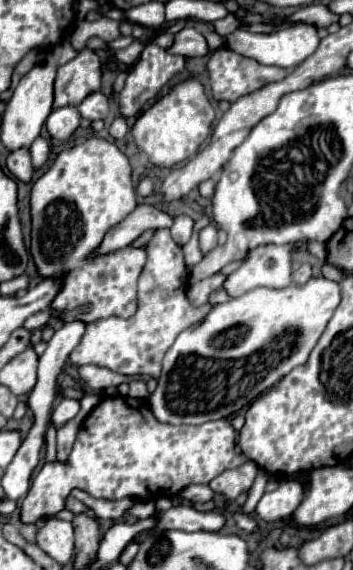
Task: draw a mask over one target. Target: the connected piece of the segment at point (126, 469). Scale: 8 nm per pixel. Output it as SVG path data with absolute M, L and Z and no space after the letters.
M126 395L104 397L80 427L78 437L74 441L74 449L68 457L68 463L66 465L60 465L58 461L46 463L36 473L36 477L32 479L30 493L22 503L20 517L24 523L38 523L44 515L54 515L62 511L64 499L74 487L84 489L92 497L116 499L116 501L124 497L134 497L144 501L174 497L192 483L210 483L222 471L242 465L246 457L234 451L234 441L236 441L236 431L226 419L208 421L202 425L166 425L166 423L160 423L150 413L150 405L144 399L132 399Z

